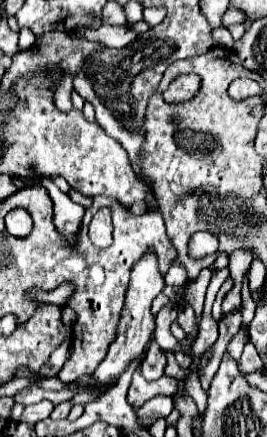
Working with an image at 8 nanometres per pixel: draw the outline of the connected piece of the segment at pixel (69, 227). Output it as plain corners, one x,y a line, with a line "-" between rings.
48,186
48,194
54,202
54,226
60,232
60,236
68,242
74,244
78,230
80,230
80,222
84,216
84,206
72,202
68,198
68,194
60,192
56,186

